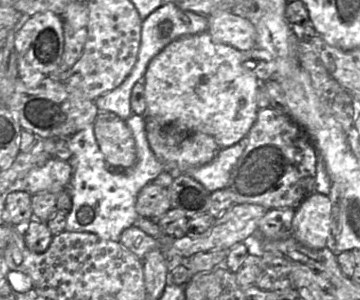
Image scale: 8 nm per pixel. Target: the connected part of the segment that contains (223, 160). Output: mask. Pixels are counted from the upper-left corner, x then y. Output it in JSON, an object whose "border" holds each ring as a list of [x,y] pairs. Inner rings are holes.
{"border":[[[245,137],[238,143],[228,148],[221,148],[217,156],[211,162],[203,166],[193,168],[190,171],[182,174],[188,174],[191,177],[193,177],[195,180],[200,182],[210,193],[216,190],[224,189],[227,187],[232,170],[235,167],[236,163],[238,162],[240,156],[242,155],[246,145],[247,138]]]}

